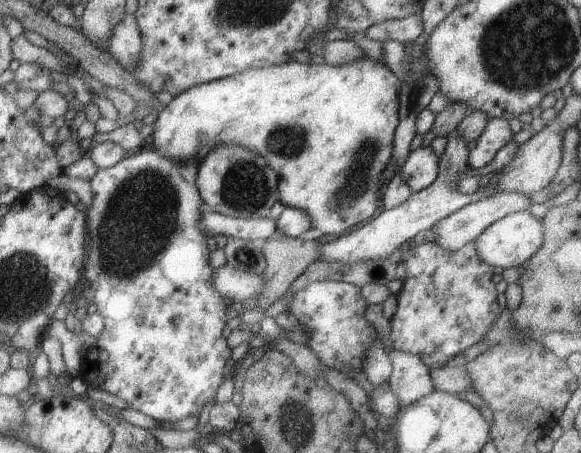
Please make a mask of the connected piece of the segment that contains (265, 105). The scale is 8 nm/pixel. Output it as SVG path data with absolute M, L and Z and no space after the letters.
M366 56L341 66L324 63L322 65L299 64L296 61L289 61L280 65L247 69L235 76L190 88L188 91L174 97L172 102L159 115L154 116L154 144L162 155L182 161L198 159L201 162L219 143L235 143L263 155L271 168L279 175L281 196L279 200L286 207L295 207L310 214L313 228L320 229L324 235L336 234L339 237L344 232L349 232L364 224L372 216L376 216L374 212L381 209L380 193L384 186L380 184L379 179L387 174L386 168L393 158L393 141L400 119L399 95L401 87L402 81L384 62L380 63Z

